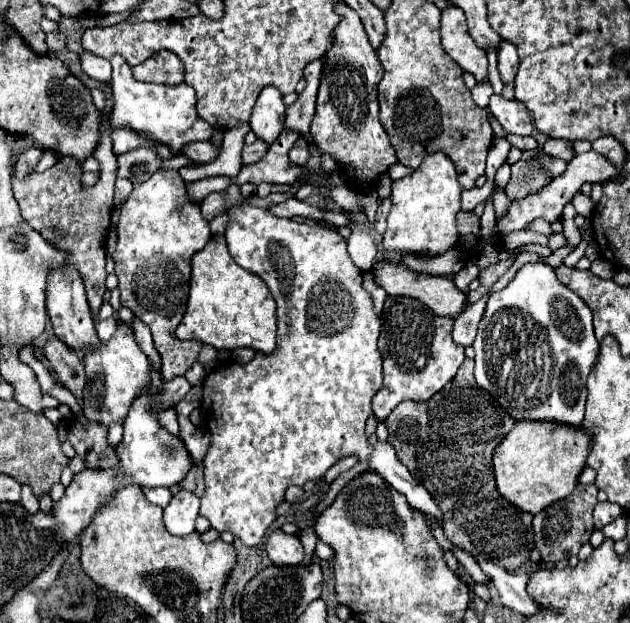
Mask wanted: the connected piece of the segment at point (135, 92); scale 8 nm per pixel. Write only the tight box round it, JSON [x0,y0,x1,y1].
[111,55,213,155]

